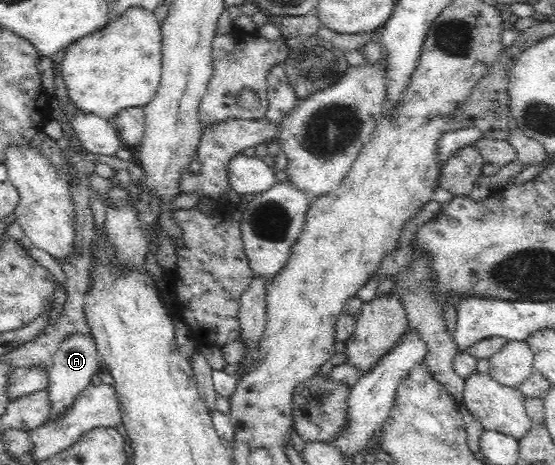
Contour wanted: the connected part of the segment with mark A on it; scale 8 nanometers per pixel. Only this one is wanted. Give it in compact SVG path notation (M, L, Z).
M82 334L68 336L54 353L52 366L47 371L50 407L48 419L59 419L60 415L70 412L70 408L76 402L80 392L83 392L91 384L92 376L98 374L102 369L102 361L91 336L83 336Z

